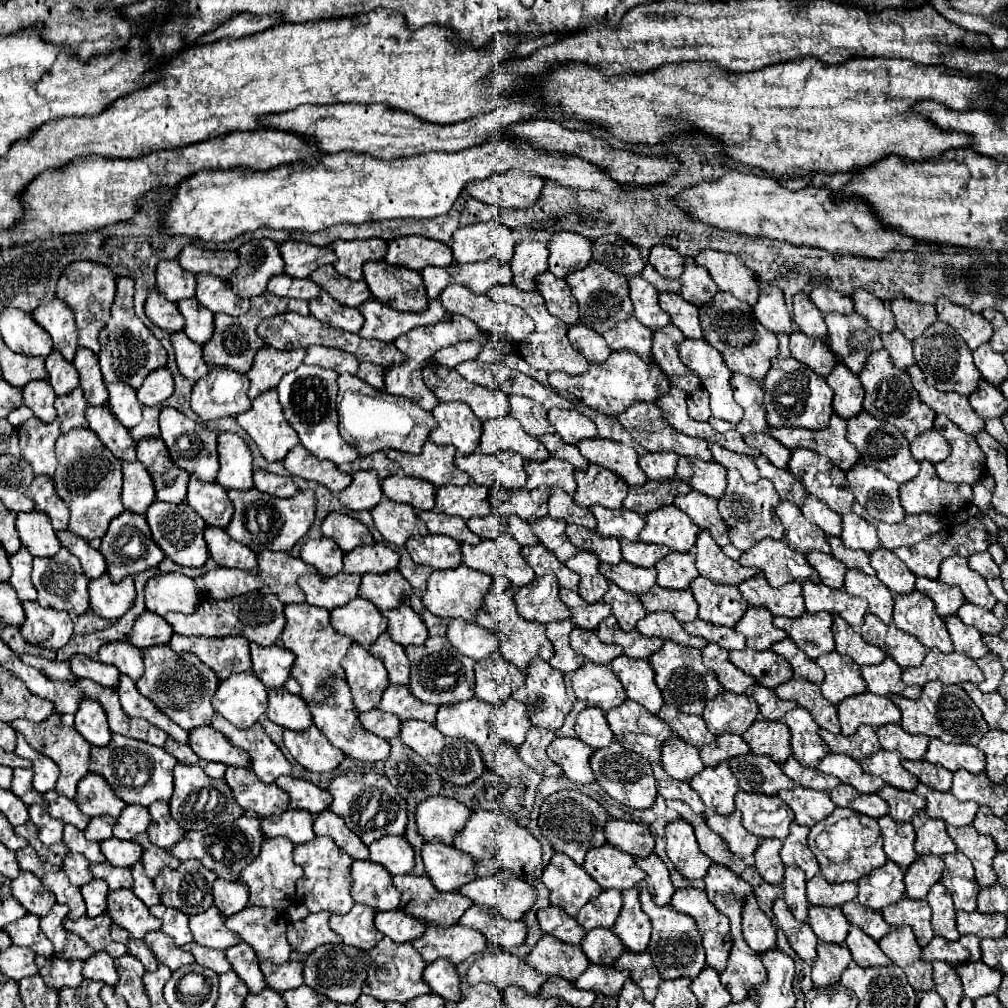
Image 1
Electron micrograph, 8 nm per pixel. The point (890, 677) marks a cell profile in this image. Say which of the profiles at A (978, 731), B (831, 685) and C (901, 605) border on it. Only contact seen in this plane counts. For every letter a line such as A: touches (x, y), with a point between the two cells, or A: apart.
A: touches (907, 697)
B: touches (863, 678)
C: apart

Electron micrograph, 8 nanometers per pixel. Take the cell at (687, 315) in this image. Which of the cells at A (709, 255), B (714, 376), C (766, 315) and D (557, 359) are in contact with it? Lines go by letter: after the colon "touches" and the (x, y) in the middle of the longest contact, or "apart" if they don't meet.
A: apart
B: touches (693, 338)
C: apart
D: apart

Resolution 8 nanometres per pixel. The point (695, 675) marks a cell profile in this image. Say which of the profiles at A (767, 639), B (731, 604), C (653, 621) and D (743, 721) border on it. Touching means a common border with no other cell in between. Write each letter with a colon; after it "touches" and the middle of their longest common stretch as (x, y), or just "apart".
A: apart
B: apart
C: touches (682, 644)
D: touches (711, 700)

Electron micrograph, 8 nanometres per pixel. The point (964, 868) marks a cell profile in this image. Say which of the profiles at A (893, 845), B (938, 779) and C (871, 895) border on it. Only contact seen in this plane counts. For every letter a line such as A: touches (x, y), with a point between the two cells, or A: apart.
A: apart
B: apart
C: apart

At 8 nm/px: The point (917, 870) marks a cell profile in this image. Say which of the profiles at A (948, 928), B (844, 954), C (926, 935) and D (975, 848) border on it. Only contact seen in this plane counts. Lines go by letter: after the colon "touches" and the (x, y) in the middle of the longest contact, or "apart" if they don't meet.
A: touches (930, 887)
B: apart
C: touches (915, 899)
D: apart

